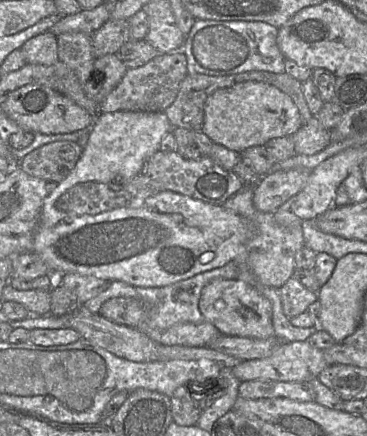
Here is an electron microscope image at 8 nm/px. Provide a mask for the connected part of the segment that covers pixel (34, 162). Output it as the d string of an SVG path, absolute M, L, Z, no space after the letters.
M75 141L48 143L26 155L19 168L30 176L59 184L75 169L83 149Z

